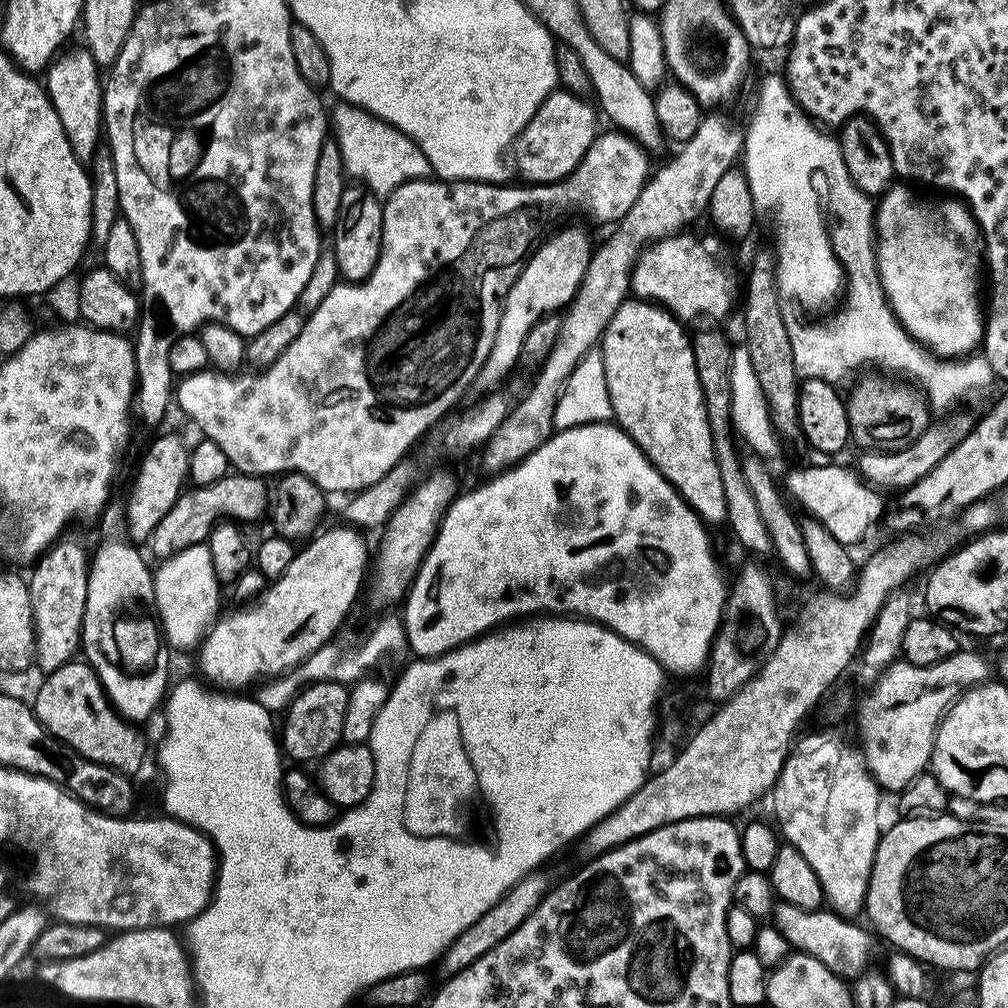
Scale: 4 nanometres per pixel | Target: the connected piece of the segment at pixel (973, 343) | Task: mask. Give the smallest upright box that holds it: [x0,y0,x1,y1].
[874,182,986,358]

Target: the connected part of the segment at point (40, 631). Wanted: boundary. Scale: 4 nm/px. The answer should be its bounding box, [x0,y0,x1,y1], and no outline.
[27,539,90,670]

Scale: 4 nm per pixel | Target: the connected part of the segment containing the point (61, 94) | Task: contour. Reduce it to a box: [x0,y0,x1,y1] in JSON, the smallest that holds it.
[46,47,104,162]

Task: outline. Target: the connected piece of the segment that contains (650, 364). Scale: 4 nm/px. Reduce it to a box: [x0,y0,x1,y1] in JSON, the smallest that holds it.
[602,298,728,525]

